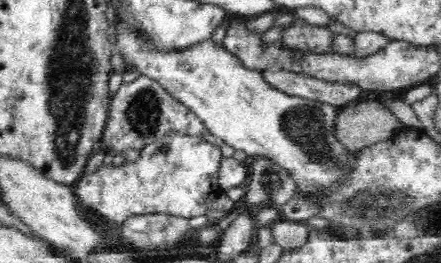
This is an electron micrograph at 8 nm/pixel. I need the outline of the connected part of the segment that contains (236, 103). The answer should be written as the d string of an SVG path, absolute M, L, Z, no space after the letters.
M115 19L116 22L116 44L114 49L120 54L122 58L124 58L125 62L128 64L132 64L135 66L136 75L145 74L147 77L152 77L154 80L157 80L166 90L174 96L177 100L180 100L187 108L190 108L190 111L193 111L196 116L203 122L205 126L205 130L209 131L212 135L217 136L224 140L228 146L232 146L232 148L243 150L248 158L254 157L256 155L261 157L266 157L267 159L275 162L280 168L284 169L290 176L291 180L293 180L293 184L295 184L295 189L293 190L293 195L280 207L281 213L284 220L288 221L301 221L308 220L308 218L314 218L314 216L318 216L320 212L322 212L322 197L324 194L332 194L334 190L338 190L338 188L342 188L344 186L344 178L346 176L350 176L352 174L352 170L356 168L356 156L355 153L350 151L338 137L336 137L336 116L339 114L340 108L334 107L332 104L325 104L324 102L319 102L318 100L308 100L306 98L290 96L289 94L283 93L278 89L275 89L266 79L262 76L261 71L257 70L248 70L242 66L242 63L236 58L233 54L230 54L222 45L214 43L212 40L207 41L206 43L201 43L200 45L194 46L190 49L182 50L182 52L157 52L157 50L153 50L152 45L148 45L144 39L142 39L142 35L138 35L136 31L132 33L132 31L126 31L124 27L122 27L122 22Z

